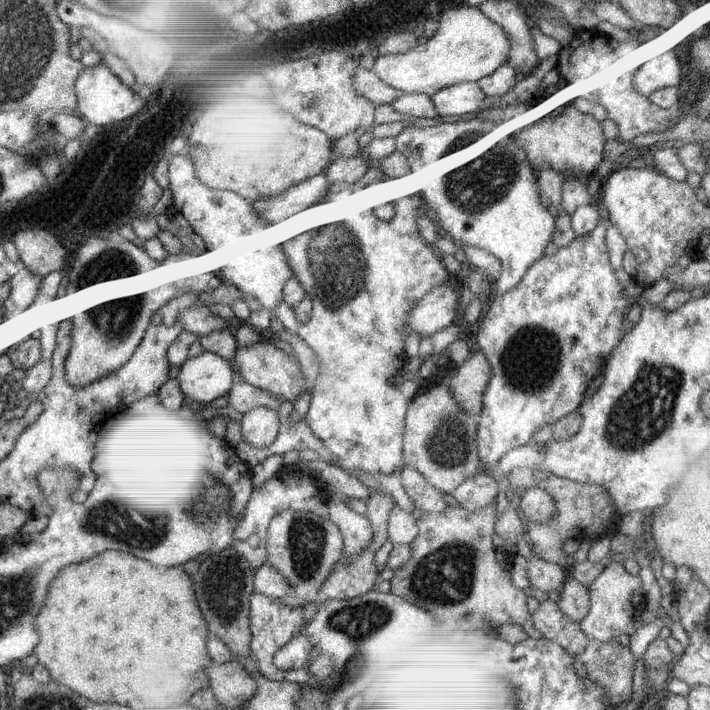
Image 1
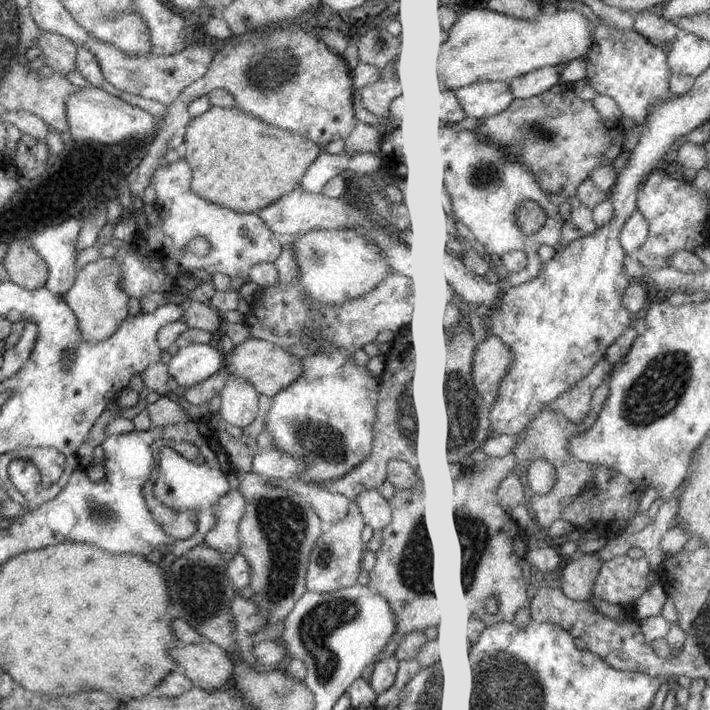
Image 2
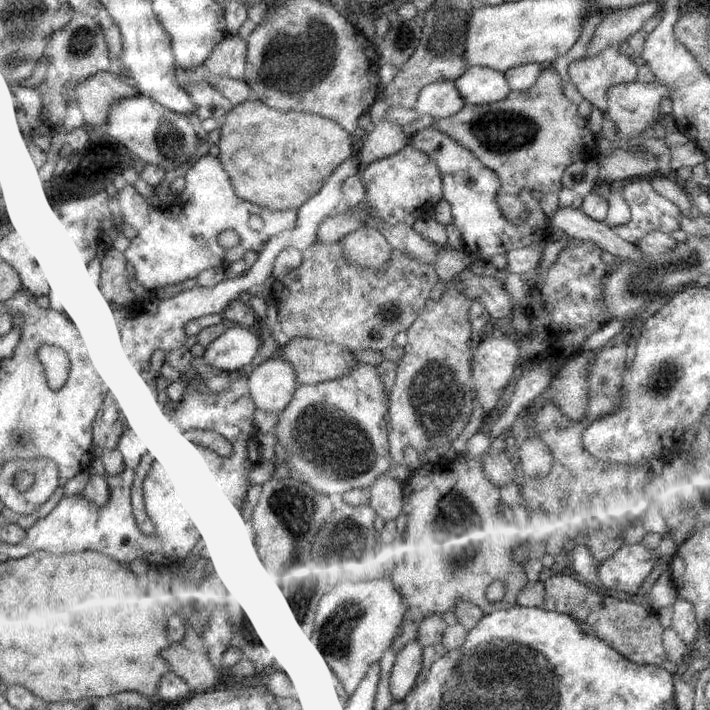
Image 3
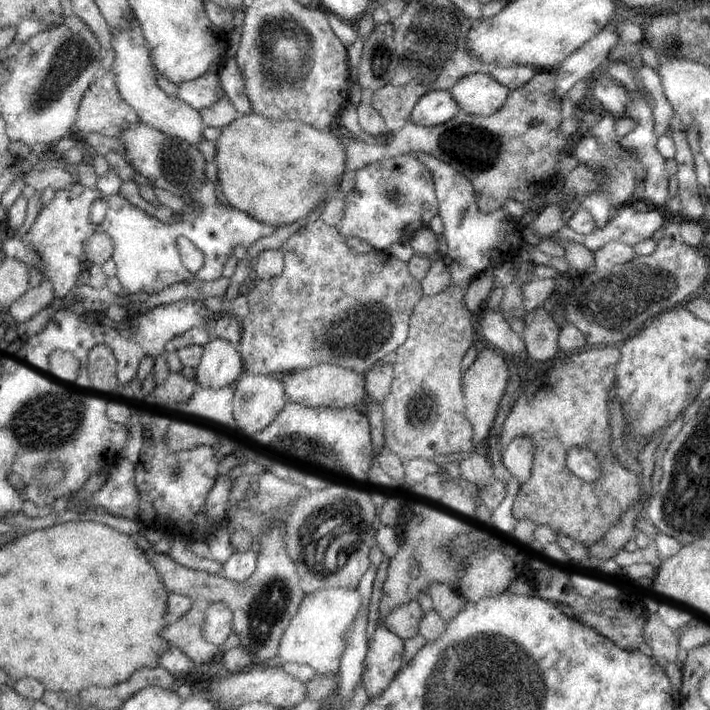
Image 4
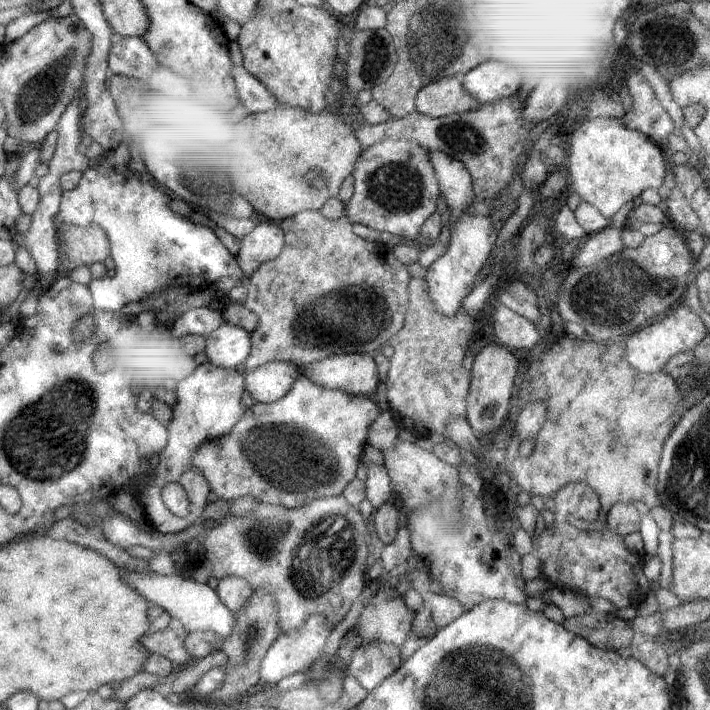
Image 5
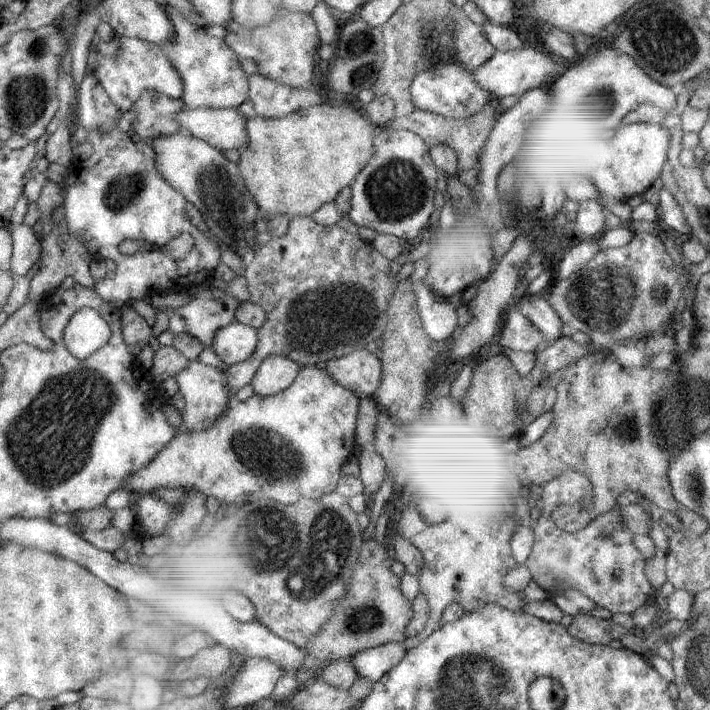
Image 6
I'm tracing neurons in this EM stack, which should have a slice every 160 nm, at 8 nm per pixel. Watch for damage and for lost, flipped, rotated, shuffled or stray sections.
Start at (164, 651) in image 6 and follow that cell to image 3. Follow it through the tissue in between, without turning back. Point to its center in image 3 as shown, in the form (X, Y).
(190, 659)

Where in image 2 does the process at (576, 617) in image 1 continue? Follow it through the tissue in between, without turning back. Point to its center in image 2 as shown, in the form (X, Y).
(578, 579)

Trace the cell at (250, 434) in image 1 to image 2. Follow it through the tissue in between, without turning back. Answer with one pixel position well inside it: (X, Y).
(239, 401)

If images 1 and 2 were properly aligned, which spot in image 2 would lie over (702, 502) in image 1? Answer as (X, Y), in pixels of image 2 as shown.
(703, 487)

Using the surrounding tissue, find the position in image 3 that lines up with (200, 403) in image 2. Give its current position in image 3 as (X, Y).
(229, 394)

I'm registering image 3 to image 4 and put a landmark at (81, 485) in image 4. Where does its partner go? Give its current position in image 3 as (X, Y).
(57, 507)

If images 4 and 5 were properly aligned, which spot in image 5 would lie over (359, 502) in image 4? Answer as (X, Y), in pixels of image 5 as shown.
(352, 521)

